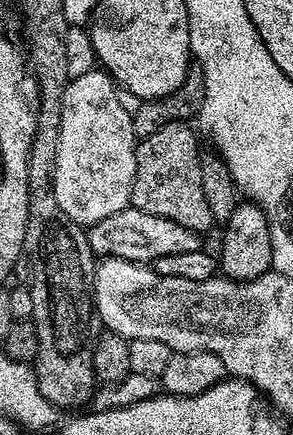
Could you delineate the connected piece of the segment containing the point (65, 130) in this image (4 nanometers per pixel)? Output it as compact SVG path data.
M94 68L88 73L76 72L65 87L57 139L57 163L53 175L53 195L57 195L57 207L61 207L69 219L84 227L93 226L101 219L109 219L109 215L117 215L117 211L128 208L137 175L137 138L133 115L121 107L120 86L111 80L111 74L102 68Z

